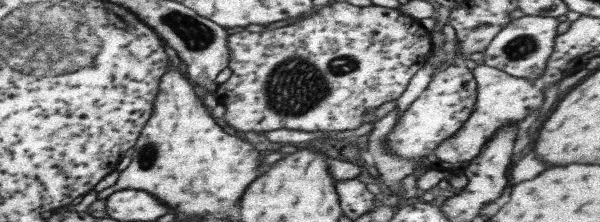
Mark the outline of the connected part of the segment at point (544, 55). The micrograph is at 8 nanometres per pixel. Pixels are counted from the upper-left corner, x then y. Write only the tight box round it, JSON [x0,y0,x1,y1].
[482,17,558,79]

